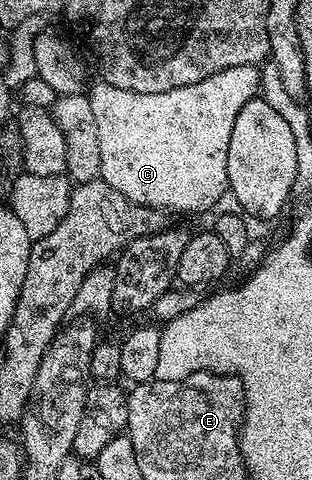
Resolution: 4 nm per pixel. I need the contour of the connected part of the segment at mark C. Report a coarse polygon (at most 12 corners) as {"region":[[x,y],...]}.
{"region":[[254,66],[156,94],[90,87],[99,178],[213,211]]}

